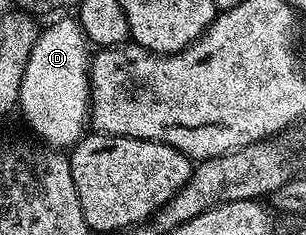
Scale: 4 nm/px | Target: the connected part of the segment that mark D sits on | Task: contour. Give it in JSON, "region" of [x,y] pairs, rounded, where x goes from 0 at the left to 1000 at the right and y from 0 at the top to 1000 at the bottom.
{"region":[[[193,72],[170,115],[141,115],[108,191],[108,226],[72,328],[59,468],[75,468],[88,523],[124,587],[183,634],[229,634],[271,587],[291,540],[297,485],[297,323],[291,315],[291,187],[255,77]]]}

